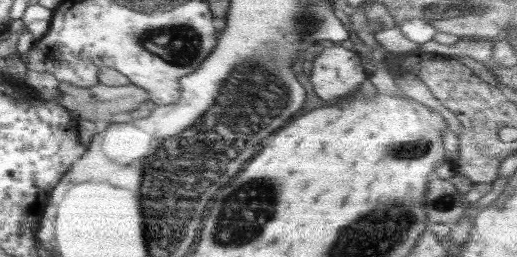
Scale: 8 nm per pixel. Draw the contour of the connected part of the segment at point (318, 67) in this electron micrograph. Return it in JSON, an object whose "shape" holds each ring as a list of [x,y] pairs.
{"shape":[[[339,43],[327,44],[313,54],[313,68],[308,79],[314,87],[314,94],[318,94],[324,100],[340,100],[342,97],[359,95],[362,81],[368,77],[367,71],[362,66],[361,56],[342,47]]]}

